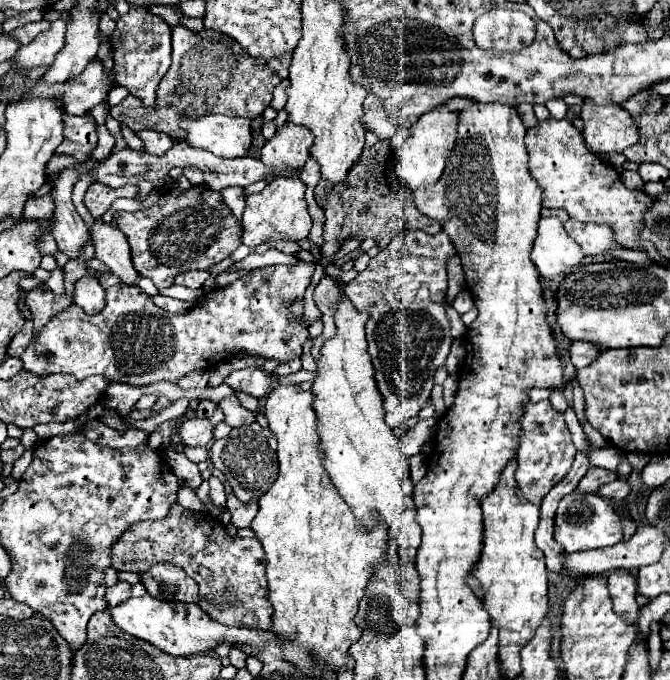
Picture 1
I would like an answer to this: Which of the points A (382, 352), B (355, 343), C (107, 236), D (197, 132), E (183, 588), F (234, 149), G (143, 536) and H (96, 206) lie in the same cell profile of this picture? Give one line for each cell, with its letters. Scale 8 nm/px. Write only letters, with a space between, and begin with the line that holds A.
A
B
C
D F
E
G
H

